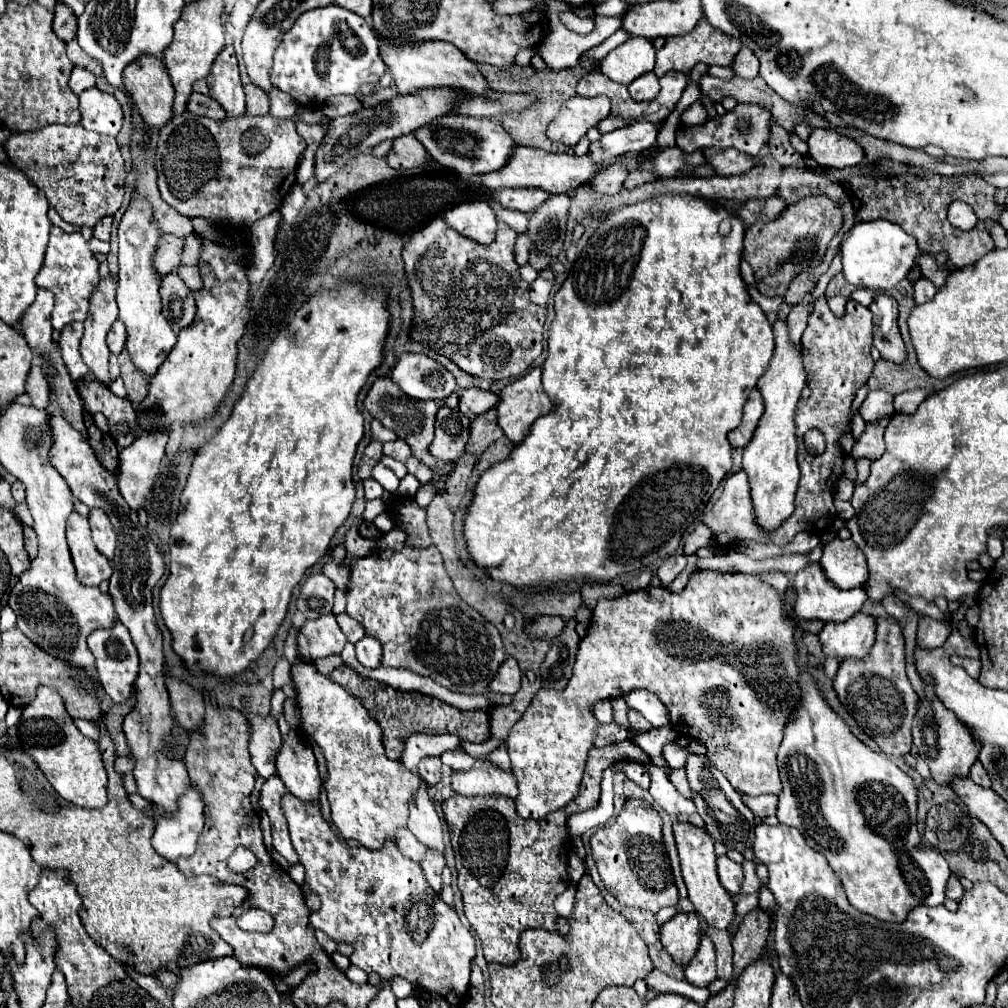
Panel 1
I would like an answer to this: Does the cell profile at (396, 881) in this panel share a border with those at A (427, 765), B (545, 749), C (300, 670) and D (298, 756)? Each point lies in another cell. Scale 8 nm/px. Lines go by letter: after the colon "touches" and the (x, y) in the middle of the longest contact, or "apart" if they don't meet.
A: apart
B: apart
C: touches (369, 847)
D: touches (301, 799)

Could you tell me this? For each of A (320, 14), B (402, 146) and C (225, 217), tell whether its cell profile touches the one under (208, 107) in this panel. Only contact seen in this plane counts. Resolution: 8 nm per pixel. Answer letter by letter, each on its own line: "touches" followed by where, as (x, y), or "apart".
A: apart
B: apart
C: touches (205, 116)

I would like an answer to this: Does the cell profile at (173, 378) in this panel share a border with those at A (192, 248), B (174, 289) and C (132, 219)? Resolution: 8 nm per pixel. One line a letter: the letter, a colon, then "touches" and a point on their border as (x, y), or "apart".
A: touches (201, 251)
B: touches (194, 314)
C: touches (166, 357)

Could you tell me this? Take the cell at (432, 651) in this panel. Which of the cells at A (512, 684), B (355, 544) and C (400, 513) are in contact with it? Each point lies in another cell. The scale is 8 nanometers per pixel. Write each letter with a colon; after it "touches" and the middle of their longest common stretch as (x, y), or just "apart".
A: touches (496, 674)
B: touches (364, 556)
C: touches (418, 548)

